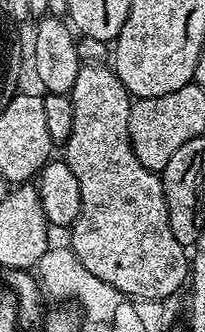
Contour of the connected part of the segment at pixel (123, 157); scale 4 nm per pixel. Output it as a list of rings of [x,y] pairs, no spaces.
[[[83,63],[80,64],[77,71],[77,83],[73,83],[69,94],[73,103],[73,131],[69,131],[69,139],[65,146],[65,160],[70,171],[77,177],[77,184],[80,187],[81,205],[80,215],[69,229],[71,241],[69,247],[77,255],[77,259],[81,259],[81,263],[92,275],[97,275],[97,279],[101,279],[105,283],[109,283],[109,287],[117,287],[117,291],[121,291],[127,297],[134,297],[141,301],[158,301],[166,302],[166,297],[171,297],[179,288],[184,288],[185,282],[189,277],[189,253],[181,243],[177,243],[177,239],[173,239],[173,227],[169,227],[169,211],[165,203],[165,191],[163,190],[162,176],[153,171],[149,171],[149,167],[141,167],[141,159],[137,159],[137,155],[131,146],[129,139],[129,111],[131,110],[132,96],[127,92],[126,87],[121,83],[121,79],[114,71],[114,68],[108,67],[103,63]]]

